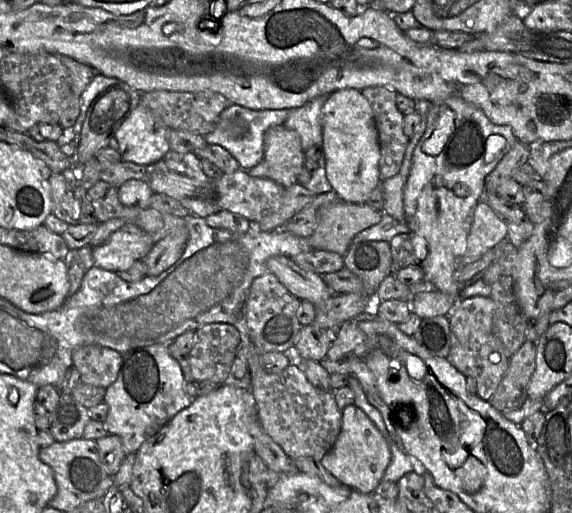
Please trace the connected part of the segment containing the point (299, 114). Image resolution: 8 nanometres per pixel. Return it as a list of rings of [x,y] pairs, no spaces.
[[[317,97],[306,104],[290,110],[284,126],[298,133],[303,152],[312,146],[322,147],[323,133],[321,112],[326,97]]]

